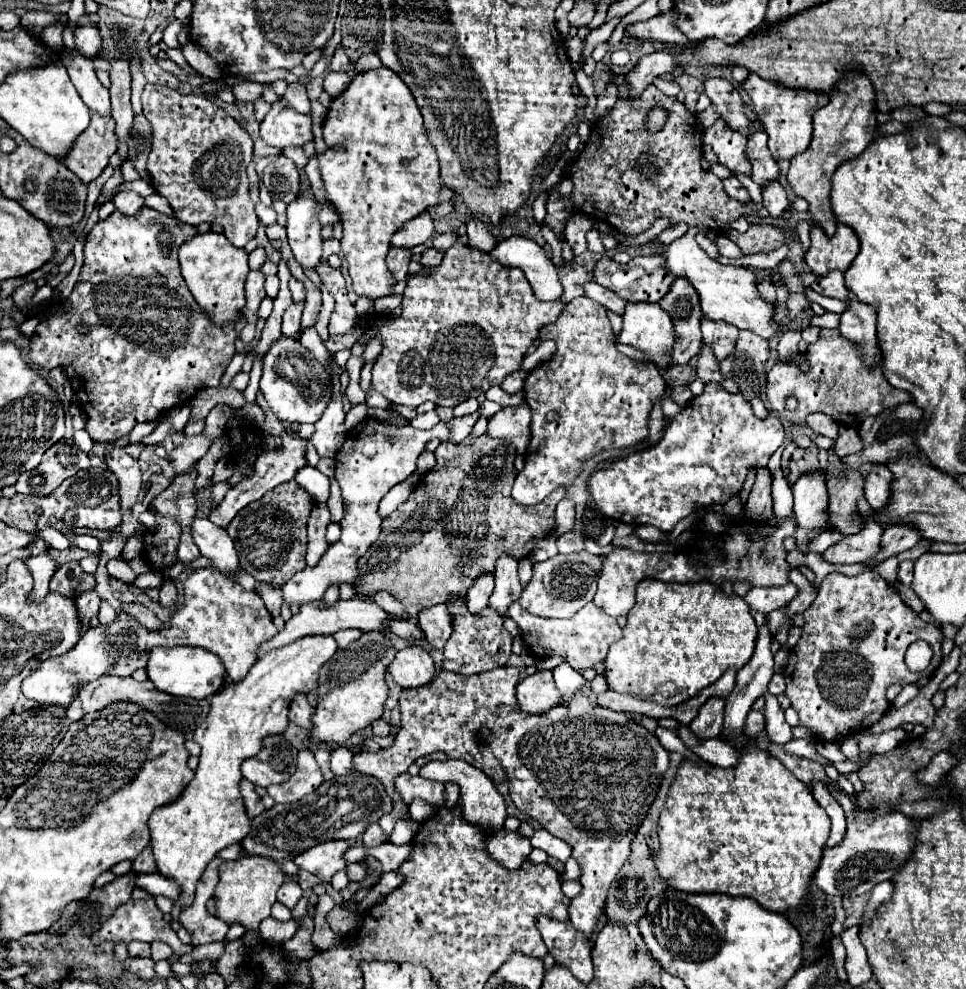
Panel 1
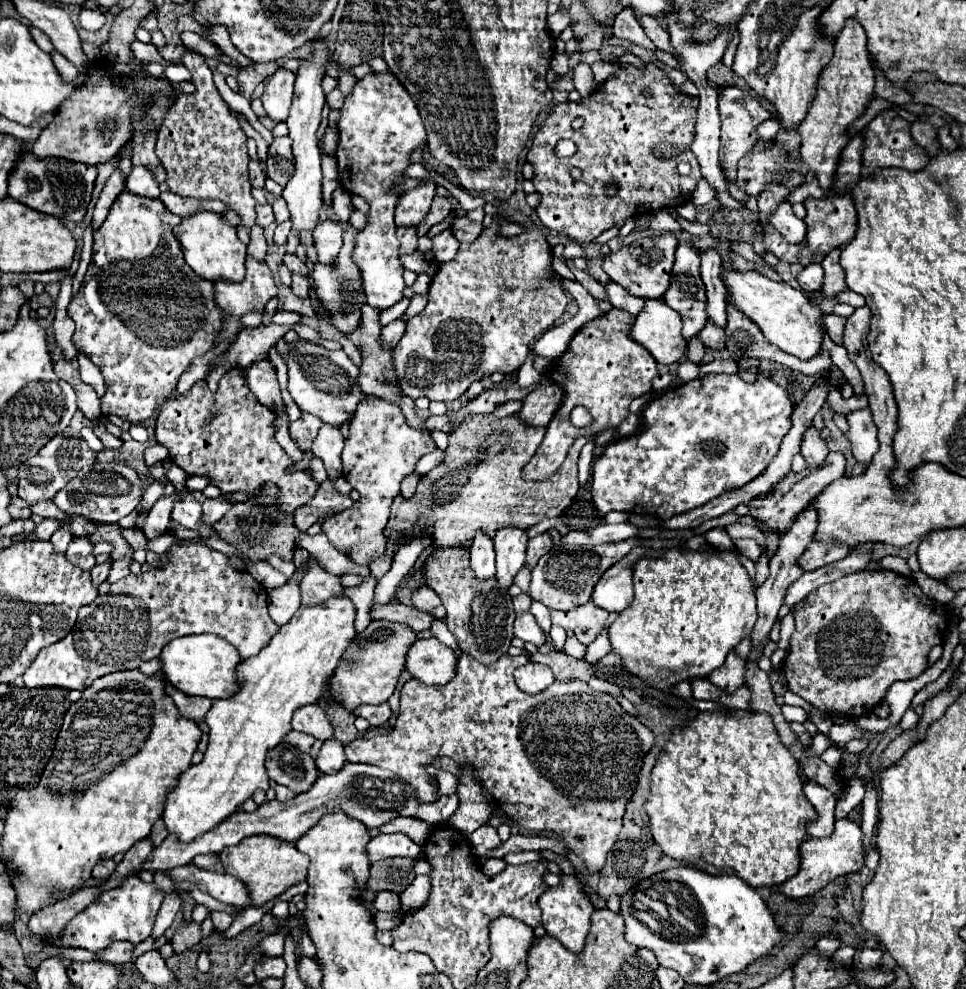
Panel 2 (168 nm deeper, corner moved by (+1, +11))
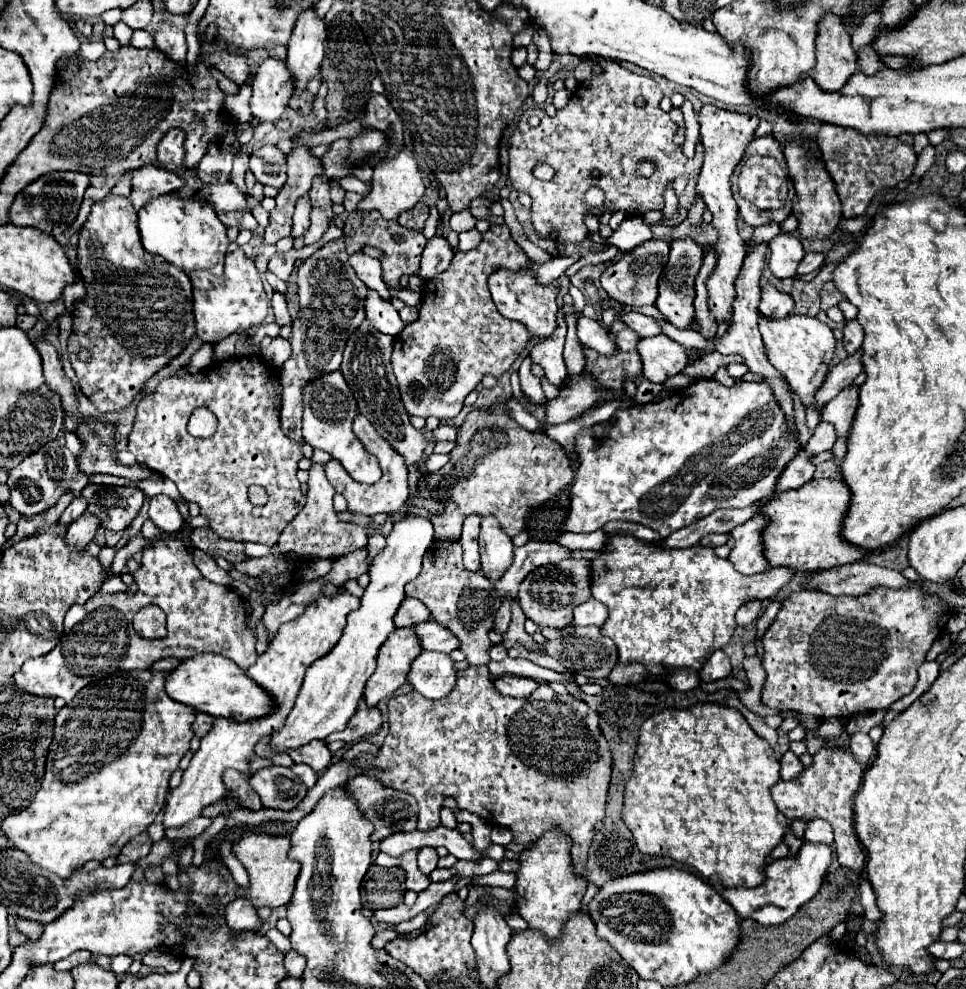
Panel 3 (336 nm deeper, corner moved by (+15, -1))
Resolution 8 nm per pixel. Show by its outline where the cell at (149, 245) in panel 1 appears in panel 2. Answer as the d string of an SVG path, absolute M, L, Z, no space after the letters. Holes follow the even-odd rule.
M122 192L114 204L110 206L110 212L104 220L104 224L100 226L100 230L94 234L94 254L92 254L92 262L88 266L88 272L86 272L86 278L82 282L82 288L78 292L78 300L80 302L70 302L70 308L68 308L68 316L76 322L76 332L72 336L72 342L84 350L84 354L96 364L100 366L102 370L102 376L106 380L106 394L102 398L102 414L104 416L110 416L110 414L116 414L128 422L142 422L146 420L148 416L152 416L154 408L158 404L162 404L164 400L168 400L168 396L176 390L176 384L178 384L178 378L180 374L190 366L190 362L196 358L196 356L202 356L206 354L208 350L214 348L214 340L222 328L222 316L224 312L214 304L214 284L210 280L202 280L200 276L194 276L194 270L186 264L184 256L182 256L182 248L178 246L178 240L174 238L172 234L172 228L180 224L180 216L172 214L164 204L162 200L158 198L144 198L144 196L134 196L132 192Z

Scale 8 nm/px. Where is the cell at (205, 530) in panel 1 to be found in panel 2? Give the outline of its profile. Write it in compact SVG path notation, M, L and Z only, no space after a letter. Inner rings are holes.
M184 496L174 502L172 520L176 520L184 528L198 530L202 536L216 536L216 532L210 526L202 524L202 506L192 496Z

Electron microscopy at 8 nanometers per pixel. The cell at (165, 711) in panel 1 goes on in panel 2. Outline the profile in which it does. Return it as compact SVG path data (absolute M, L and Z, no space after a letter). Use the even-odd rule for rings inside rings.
M168 686L168 694L176 702L178 710L182 712L182 716L186 716L186 718L190 718L194 722L202 722L204 716L206 716L206 712L212 706L212 700L210 698L204 698L204 696L188 696L184 692L178 692L174 686Z

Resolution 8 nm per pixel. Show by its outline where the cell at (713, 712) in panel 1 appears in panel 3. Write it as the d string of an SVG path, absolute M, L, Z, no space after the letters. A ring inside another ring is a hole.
M718 650L718 652L714 652L708 658L708 662L704 664L704 668L700 670L700 678L704 682L716 682L716 680L728 678L730 672L732 672L732 666L730 666L728 656L722 650Z

